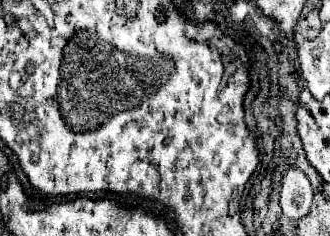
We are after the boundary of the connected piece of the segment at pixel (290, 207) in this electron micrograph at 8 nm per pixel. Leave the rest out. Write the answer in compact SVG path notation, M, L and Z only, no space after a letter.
M297 168L287 170L281 182L281 196L279 196L283 214L289 216L291 220L299 220L307 216L311 208L311 200L313 200L313 192L309 180Z

